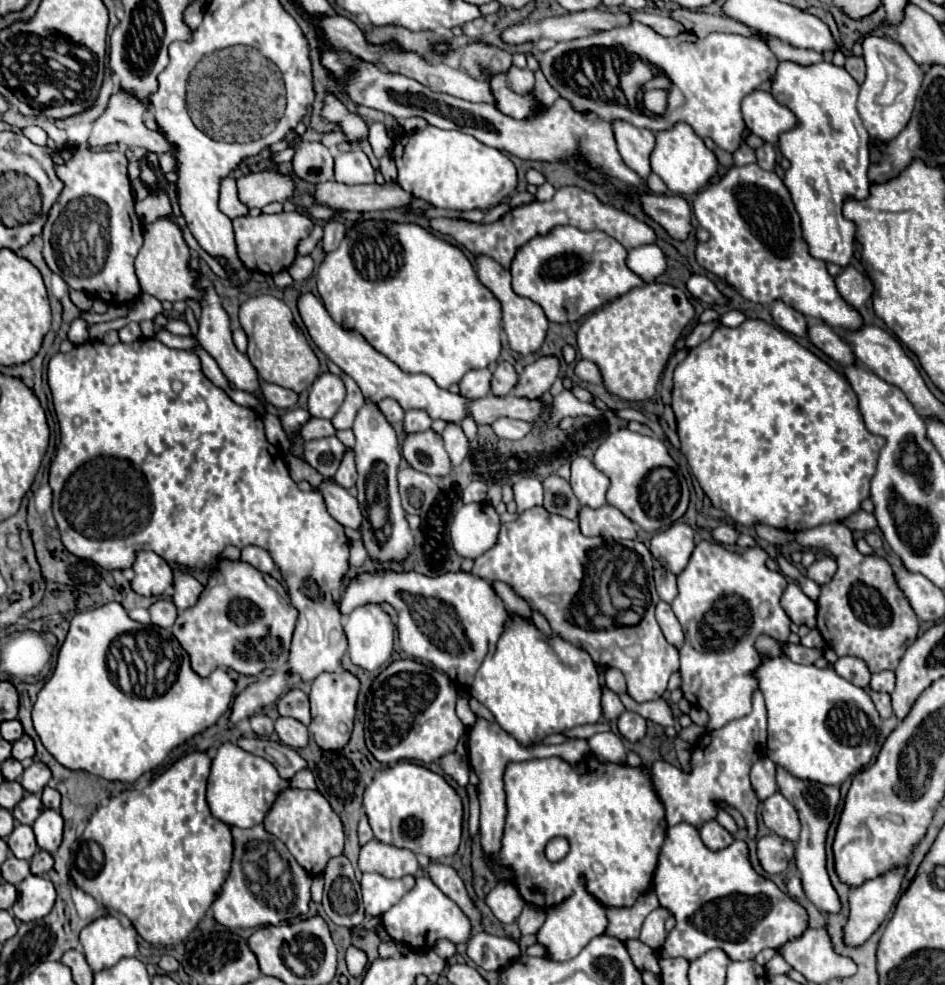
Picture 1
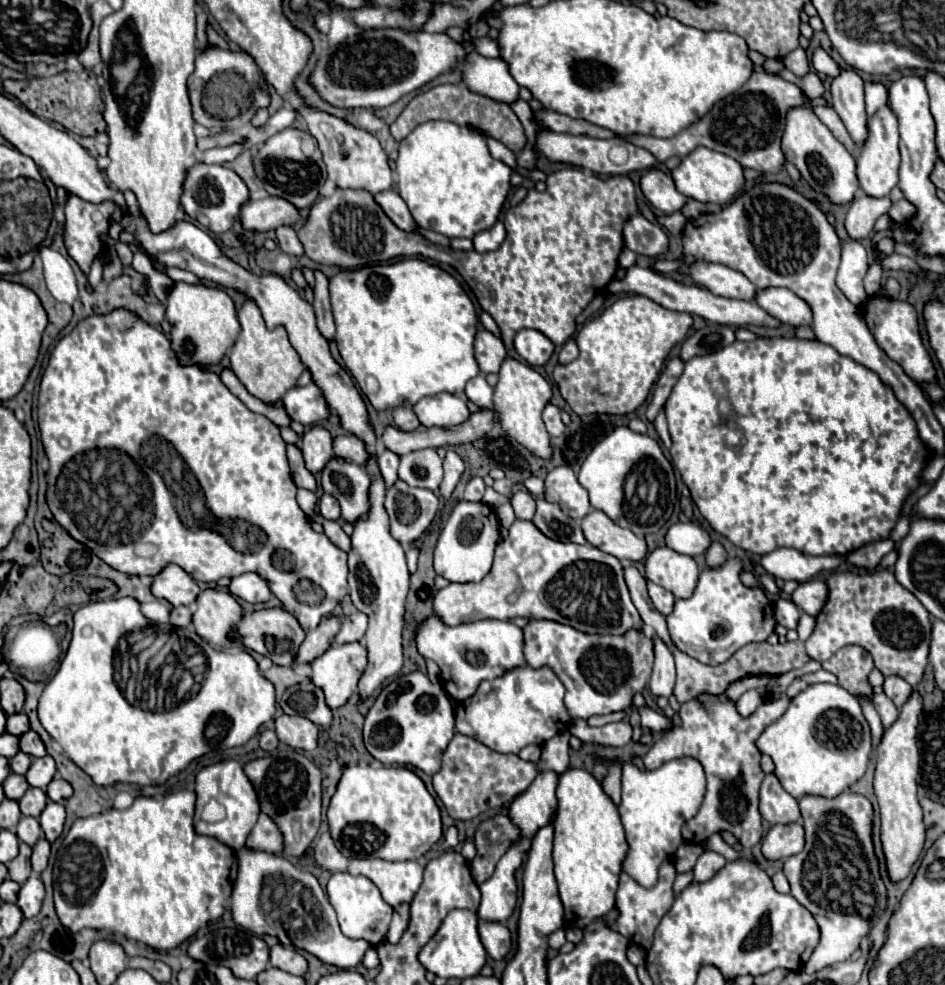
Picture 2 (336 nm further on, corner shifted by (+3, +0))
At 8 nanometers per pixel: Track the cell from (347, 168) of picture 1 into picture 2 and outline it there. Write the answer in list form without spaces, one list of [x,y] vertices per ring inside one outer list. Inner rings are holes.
[[[389,190],[389,192],[375,194],[375,200],[377,200],[377,204],[381,204],[381,208],[385,210],[385,214],[393,220],[393,224],[397,224],[401,230],[415,232],[419,228],[417,222],[413,220],[413,216],[411,216],[407,204],[403,202],[403,198],[397,192]]]

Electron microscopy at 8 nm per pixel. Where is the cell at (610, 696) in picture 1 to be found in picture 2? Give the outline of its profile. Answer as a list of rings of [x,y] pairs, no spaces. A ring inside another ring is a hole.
[[[529,620],[523,628],[525,636],[525,660],[531,668],[549,666],[565,686],[565,708],[571,718],[583,718],[595,714],[609,714],[631,706],[633,696],[647,686],[653,668],[653,640],[643,630],[627,630],[621,636],[611,634],[585,634],[573,626],[553,620]]]

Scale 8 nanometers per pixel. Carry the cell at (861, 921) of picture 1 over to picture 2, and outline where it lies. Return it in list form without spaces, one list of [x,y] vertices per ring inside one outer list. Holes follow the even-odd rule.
[[[913,696],[899,708],[899,718],[891,728],[885,730],[883,740],[877,748],[877,768],[875,768],[875,796],[881,810],[881,842],[887,858],[887,870],[893,882],[903,880],[911,866],[923,852],[925,826],[923,812],[919,806],[917,790],[920,778],[920,752],[917,748],[917,724],[921,714],[921,696]]]

